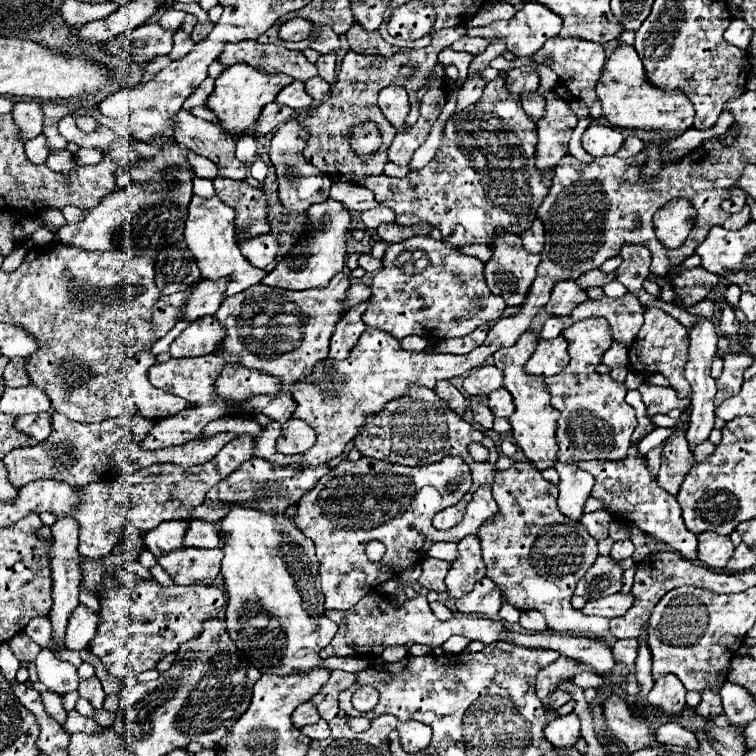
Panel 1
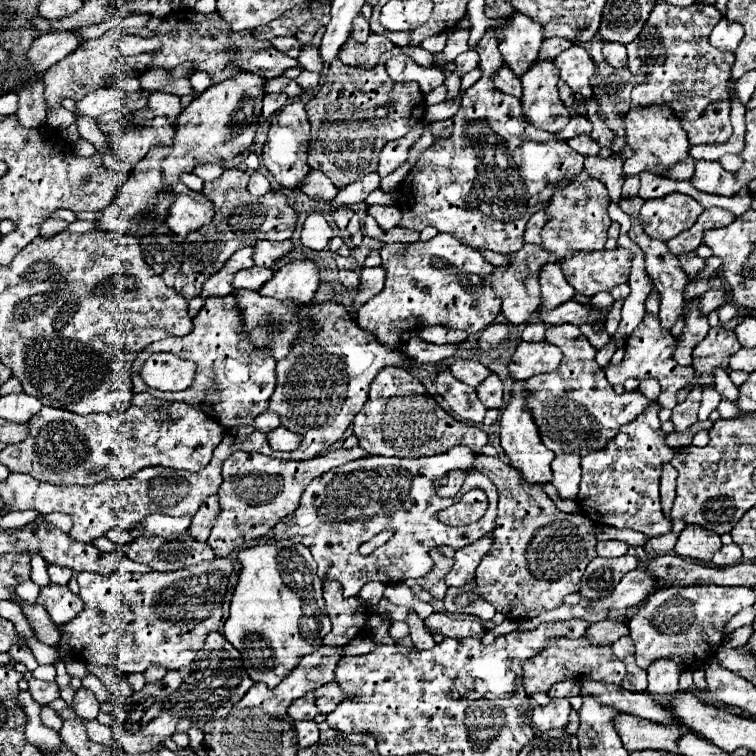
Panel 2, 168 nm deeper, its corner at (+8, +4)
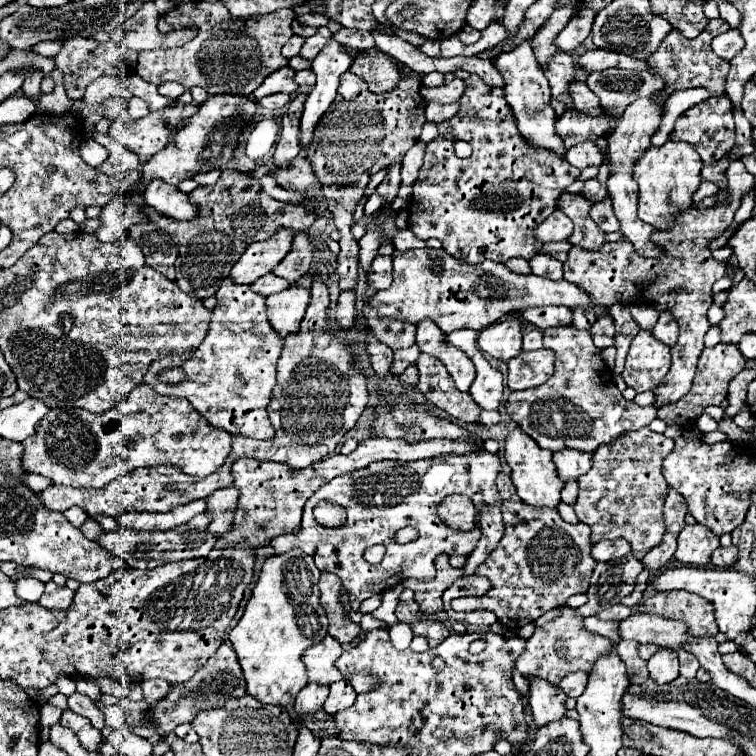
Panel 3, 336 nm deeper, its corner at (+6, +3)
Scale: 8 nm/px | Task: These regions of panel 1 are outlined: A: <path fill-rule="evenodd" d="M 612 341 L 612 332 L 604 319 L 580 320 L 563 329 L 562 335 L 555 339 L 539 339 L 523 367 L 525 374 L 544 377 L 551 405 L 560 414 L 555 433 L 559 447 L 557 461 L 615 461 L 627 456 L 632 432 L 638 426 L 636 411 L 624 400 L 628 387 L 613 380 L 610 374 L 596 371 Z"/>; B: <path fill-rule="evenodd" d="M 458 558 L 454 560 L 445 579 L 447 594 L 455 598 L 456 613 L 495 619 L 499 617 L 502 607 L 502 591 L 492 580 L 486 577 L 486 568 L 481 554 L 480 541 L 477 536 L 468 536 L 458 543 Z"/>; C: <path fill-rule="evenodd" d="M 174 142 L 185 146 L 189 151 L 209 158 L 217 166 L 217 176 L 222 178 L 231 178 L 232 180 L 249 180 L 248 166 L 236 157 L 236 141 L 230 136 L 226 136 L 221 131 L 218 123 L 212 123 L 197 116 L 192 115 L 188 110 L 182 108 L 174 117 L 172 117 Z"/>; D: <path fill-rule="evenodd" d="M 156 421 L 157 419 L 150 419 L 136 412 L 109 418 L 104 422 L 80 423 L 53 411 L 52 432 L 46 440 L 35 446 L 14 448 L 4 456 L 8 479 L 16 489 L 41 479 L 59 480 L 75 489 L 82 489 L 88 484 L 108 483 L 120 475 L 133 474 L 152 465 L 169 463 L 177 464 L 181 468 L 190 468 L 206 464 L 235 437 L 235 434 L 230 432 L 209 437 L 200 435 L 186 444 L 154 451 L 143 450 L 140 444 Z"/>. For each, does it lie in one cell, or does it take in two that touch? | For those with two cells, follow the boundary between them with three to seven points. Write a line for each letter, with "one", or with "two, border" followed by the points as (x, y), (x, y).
A: two, border (560, 335), (567, 344), (569, 361), (567, 366), (561, 371), (545, 379)
B: two, border (485, 577), (482, 577), (471, 590), (456, 599)
C: one
D: one

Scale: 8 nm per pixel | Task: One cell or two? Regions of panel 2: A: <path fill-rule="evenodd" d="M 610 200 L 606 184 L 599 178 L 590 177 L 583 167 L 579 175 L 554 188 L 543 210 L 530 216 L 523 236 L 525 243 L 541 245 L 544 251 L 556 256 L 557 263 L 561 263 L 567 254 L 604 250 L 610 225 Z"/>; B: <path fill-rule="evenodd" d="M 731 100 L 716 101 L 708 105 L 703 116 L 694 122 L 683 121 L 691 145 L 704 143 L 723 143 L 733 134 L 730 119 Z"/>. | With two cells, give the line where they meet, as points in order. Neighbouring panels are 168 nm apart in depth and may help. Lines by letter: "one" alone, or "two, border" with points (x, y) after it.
A: two, border (542, 211), (546, 214), (547, 219), (540, 231), (541, 244)
B: one

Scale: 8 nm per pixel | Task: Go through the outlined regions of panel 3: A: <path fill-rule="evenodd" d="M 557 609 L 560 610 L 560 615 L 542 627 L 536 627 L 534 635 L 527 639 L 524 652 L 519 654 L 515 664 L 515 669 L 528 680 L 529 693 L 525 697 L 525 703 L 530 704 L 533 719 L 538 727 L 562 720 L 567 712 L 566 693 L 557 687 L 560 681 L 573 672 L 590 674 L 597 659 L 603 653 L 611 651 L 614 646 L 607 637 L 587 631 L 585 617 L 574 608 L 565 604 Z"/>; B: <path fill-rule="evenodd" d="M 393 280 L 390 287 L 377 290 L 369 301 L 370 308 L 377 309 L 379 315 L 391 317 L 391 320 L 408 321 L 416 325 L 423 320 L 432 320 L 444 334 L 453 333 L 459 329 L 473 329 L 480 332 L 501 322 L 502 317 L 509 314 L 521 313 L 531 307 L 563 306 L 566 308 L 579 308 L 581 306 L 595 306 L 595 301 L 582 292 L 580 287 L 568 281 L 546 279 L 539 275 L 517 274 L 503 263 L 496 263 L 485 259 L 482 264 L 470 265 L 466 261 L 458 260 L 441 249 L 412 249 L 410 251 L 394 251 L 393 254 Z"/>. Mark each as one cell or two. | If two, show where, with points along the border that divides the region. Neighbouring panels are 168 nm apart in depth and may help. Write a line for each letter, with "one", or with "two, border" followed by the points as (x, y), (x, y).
A: two, border (525, 677), (527, 675), (538, 676), (556, 686)
B: one

